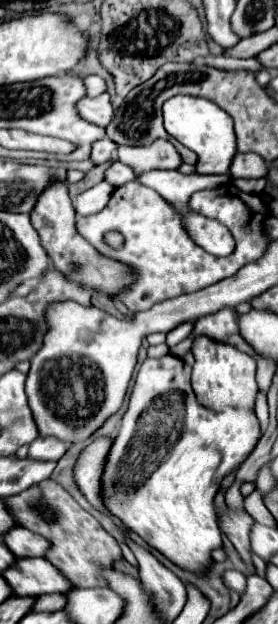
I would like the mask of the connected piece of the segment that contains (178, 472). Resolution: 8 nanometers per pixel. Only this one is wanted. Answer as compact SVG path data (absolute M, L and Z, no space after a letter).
M172 353L142 363L128 409L122 417L122 427L112 443L108 471L104 471L104 499L108 509L152 549L164 553L184 569L202 571L210 563L210 551L222 547L218 515L214 509L214 497L220 483L246 461L262 433L254 409L238 407L228 415L220 415L204 407L192 389L190 371L192 367Z

